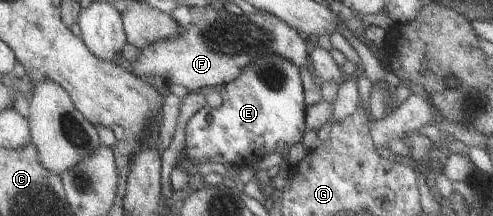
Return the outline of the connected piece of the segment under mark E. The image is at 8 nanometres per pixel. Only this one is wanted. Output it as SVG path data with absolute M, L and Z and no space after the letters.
M262 54L257 56L251 64L247 64L235 80L222 84L219 88L221 106L208 108L203 106L185 123L184 152L195 165L213 162L229 164L235 167L252 167L260 158L271 152L278 152L284 157L285 152L297 142L301 141L304 128L306 106L303 102L303 81L299 77L299 69L289 60L277 54Z

